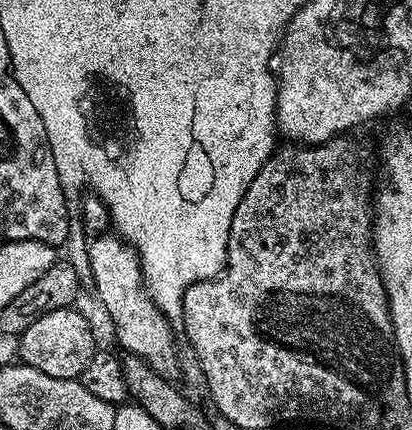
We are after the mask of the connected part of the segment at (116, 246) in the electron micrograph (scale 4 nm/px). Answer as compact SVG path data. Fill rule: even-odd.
M119 236L96 238L88 242L88 263L92 273L90 285L96 289L122 350L136 354L162 378L176 380L180 374L180 350L176 347L173 323L156 306L144 284L140 256L128 242Z

